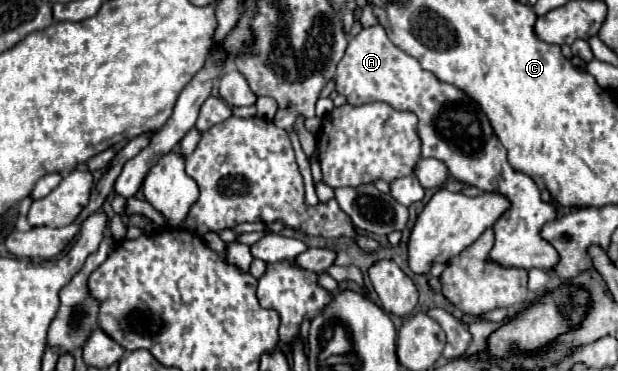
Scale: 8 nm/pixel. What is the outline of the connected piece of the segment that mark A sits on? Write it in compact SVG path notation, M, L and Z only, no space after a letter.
M380 25L362 29L350 39L334 81L336 91L346 95L352 105L384 101L398 111L414 111L418 115L424 157L444 161L450 175L466 185L474 185L482 191L502 191L502 195L510 199L510 209L494 223L496 243L490 251L492 261L504 267L538 267L542 271L552 271L556 267L560 255L556 255L556 249L546 239L540 239L540 227L554 221L558 215L556 205L552 201L542 201L536 183L508 163L504 145L498 141L488 117L472 97L454 85L440 83L434 73L422 69L414 57L394 47Z

